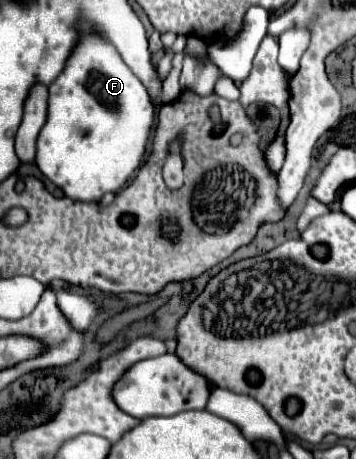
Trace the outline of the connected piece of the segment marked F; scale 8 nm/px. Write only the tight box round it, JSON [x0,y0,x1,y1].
[35,23,155,203]

